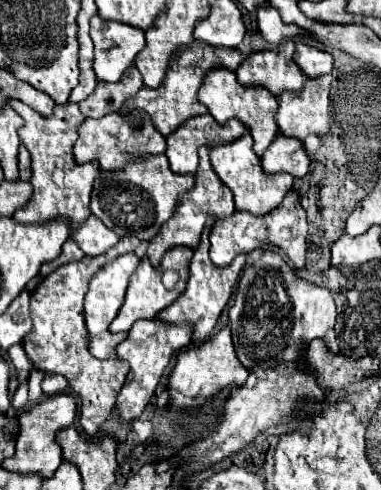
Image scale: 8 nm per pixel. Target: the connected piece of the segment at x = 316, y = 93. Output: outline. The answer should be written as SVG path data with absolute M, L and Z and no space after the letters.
M331 75L307 79L301 95L281 95L275 121L279 133L303 141L307 135L329 135L329 85Z

